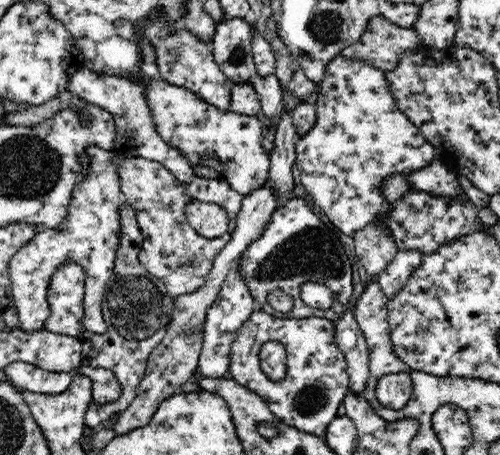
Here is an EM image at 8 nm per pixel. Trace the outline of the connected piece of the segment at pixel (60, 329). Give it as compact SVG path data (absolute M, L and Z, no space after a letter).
M72 260L64 262L52 274L47 289L50 315L44 328L52 333L78 338L84 331L80 322L84 317L84 293L84 268Z

